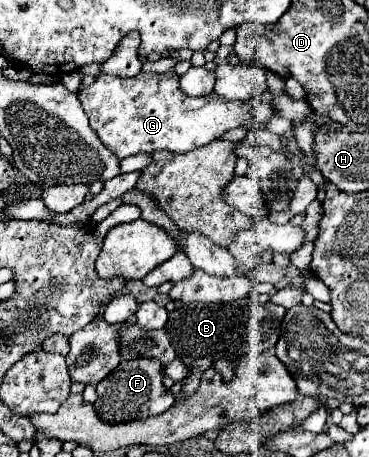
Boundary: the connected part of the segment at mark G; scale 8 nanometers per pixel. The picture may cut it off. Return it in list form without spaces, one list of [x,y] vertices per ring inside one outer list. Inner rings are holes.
[[[174,71],[150,75],[138,73],[134,77],[114,77],[98,75],[96,81],[78,93],[84,113],[90,119],[92,129],[98,133],[102,143],[116,153],[118,159],[136,155],[136,153],[154,153],[154,151],[192,151],[210,143],[212,139],[222,137],[228,129],[250,125],[264,127],[276,111],[272,103],[262,101],[230,101],[222,99],[216,93],[204,97],[188,97],[178,87],[178,75]]]

